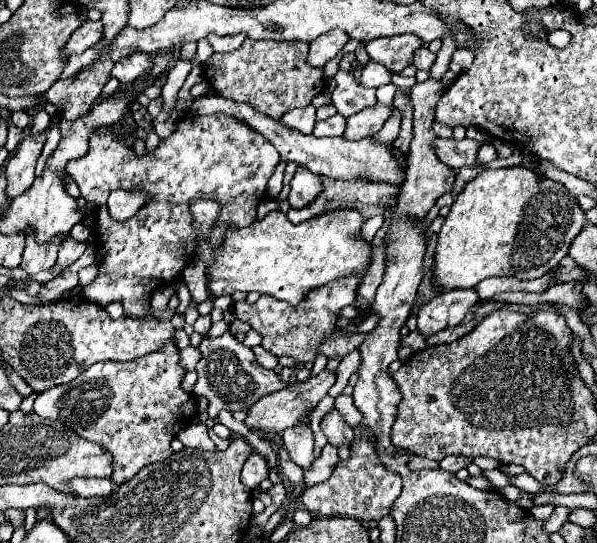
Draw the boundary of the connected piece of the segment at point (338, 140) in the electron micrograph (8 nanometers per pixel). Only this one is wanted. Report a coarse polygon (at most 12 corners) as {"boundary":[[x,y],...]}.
{"boundary":[[194,100],[194,115],[228,113],[280,153],[330,179],[404,183],[406,165],[372,137],[296,133],[248,103]]}

